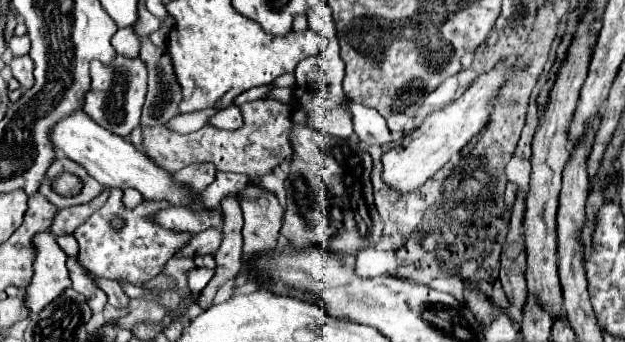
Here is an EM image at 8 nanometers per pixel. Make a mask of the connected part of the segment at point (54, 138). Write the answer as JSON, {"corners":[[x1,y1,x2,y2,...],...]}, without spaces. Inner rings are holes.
{"corners":[[72,111,70,115,66,115,66,119,60,119,50,129,50,143,54,145,54,151,60,151,68,159,82,165,90,177,106,187,134,187,144,195,144,199,166,199,174,205,178,205,184,197,190,197,190,191,174,183,172,177,162,171,150,157,130,145,124,137,102,129,84,111]]}

